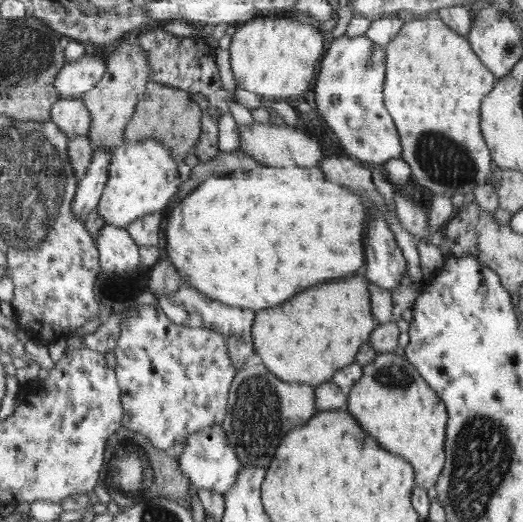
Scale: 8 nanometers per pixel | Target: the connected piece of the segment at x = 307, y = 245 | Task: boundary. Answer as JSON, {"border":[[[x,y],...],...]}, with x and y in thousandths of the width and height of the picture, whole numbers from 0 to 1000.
{"border":[[[499,318],[484,324],[478,331],[459,328],[451,335],[426,341],[400,341],[392,351],[373,360],[359,377],[354,377],[346,389],[337,391],[327,404],[327,412],[317,425],[317,477],[323,496],[342,517],[346,540],[358,542],[380,556],[380,559],[400,567],[400,571],[428,580],[430,584],[484,594],[514,592],[530,588],[568,561],[598,550],[598,546],[618,546],[629,534],[656,534],[656,531],[675,531],[690,519],[696,519],[694,508],[702,504],[698,492],[698,454],[706,439],[706,420],[709,420],[709,402],[698,391],[698,377],[683,374],[667,362],[660,362],[648,351],[625,347],[625,335],[610,320],[541,320],[514,322]]]}

